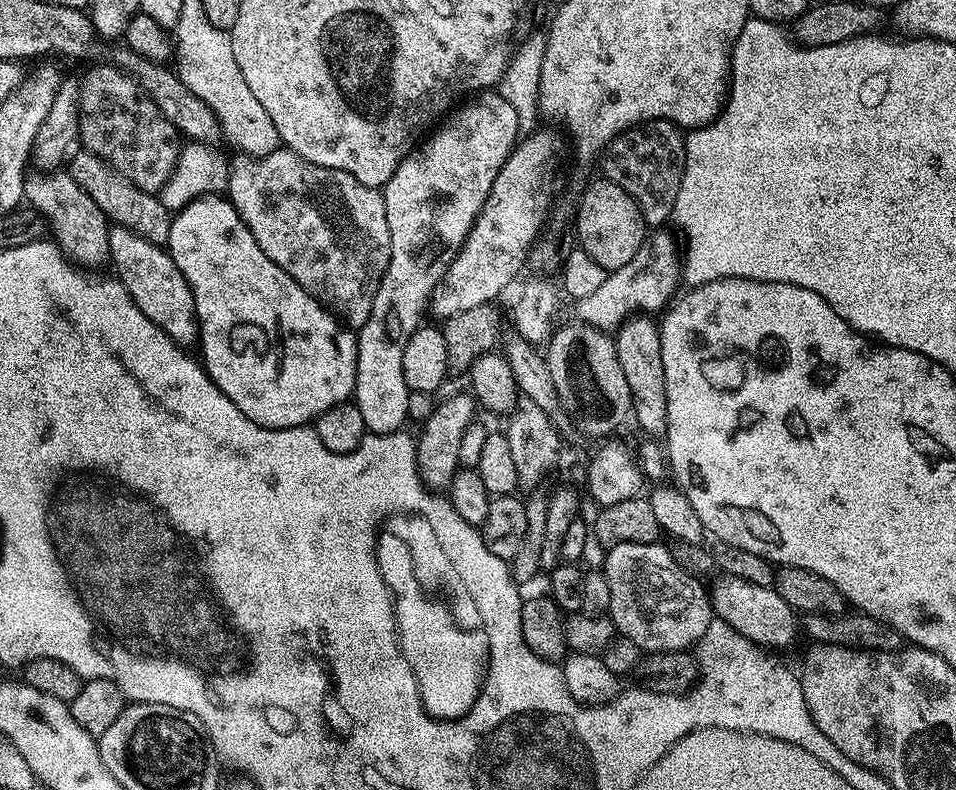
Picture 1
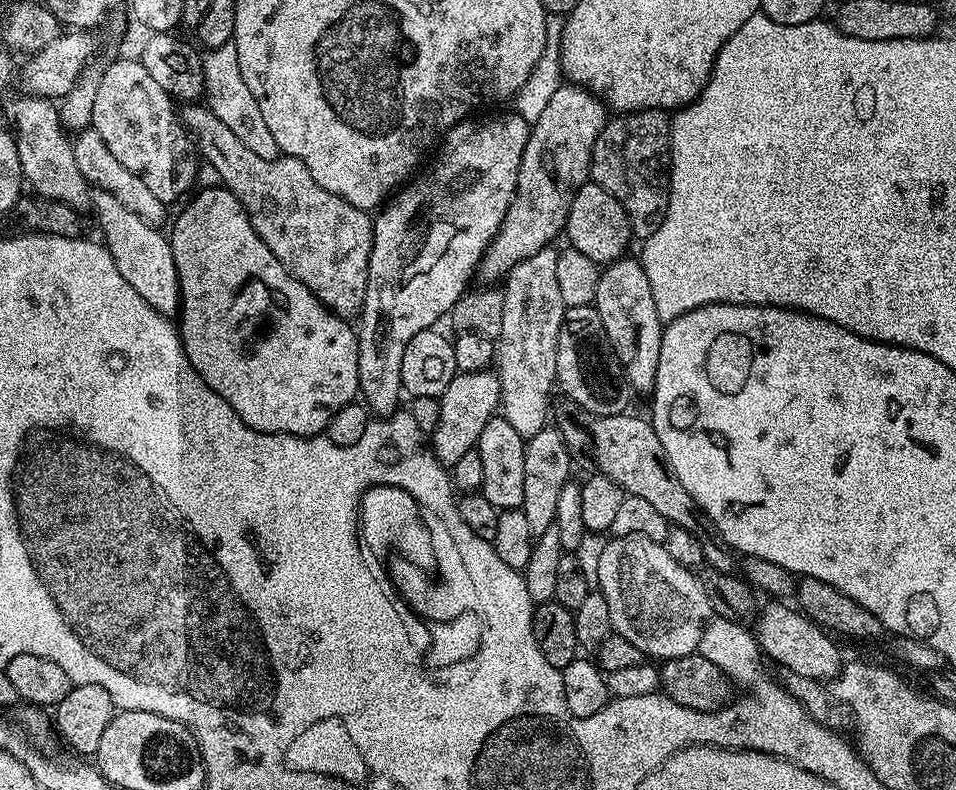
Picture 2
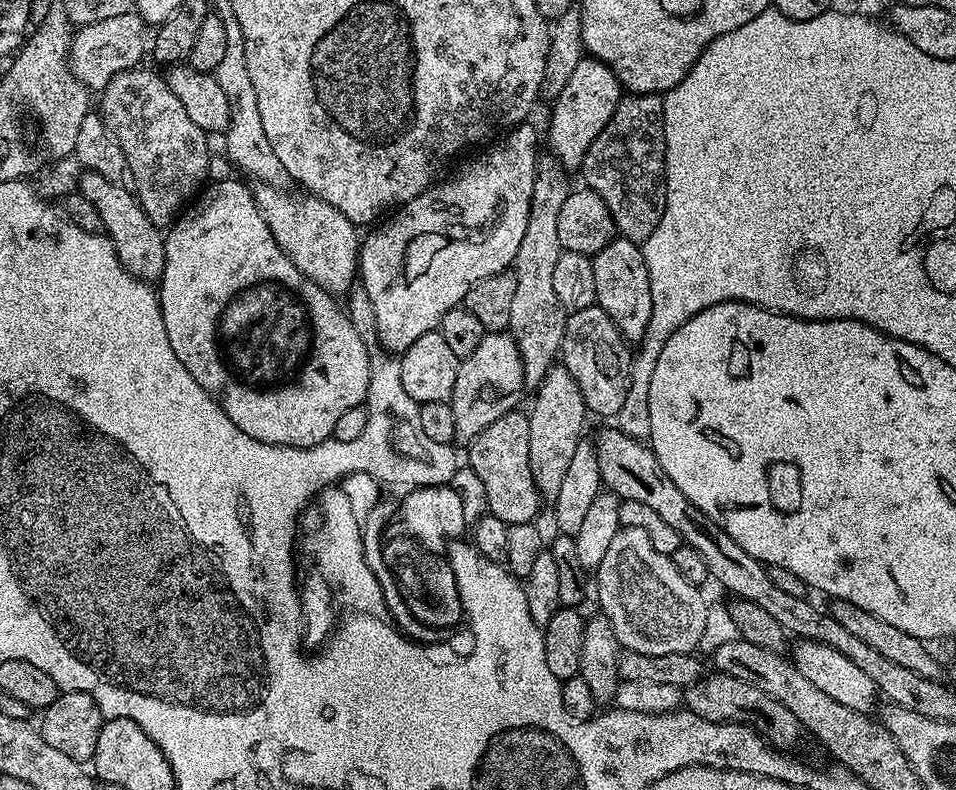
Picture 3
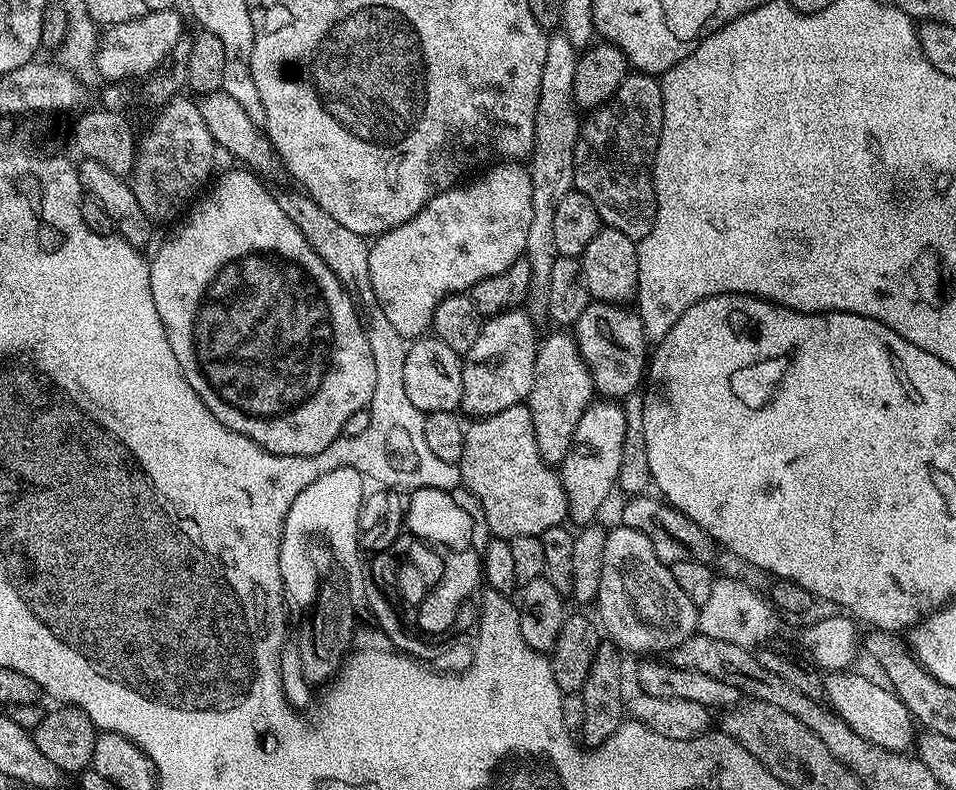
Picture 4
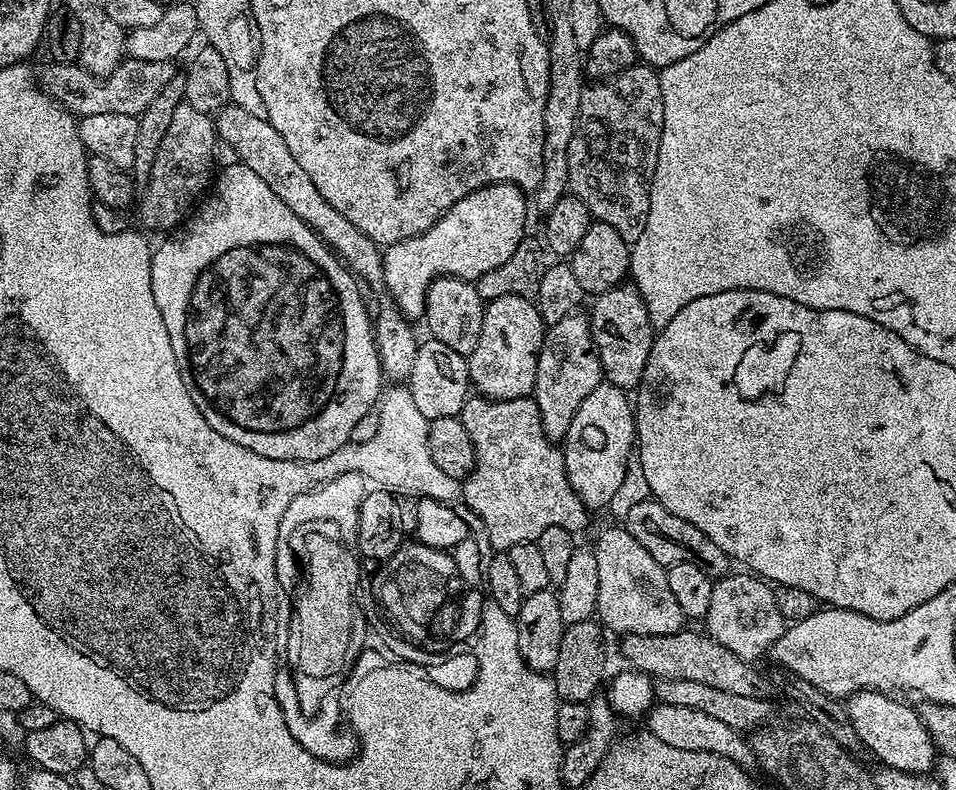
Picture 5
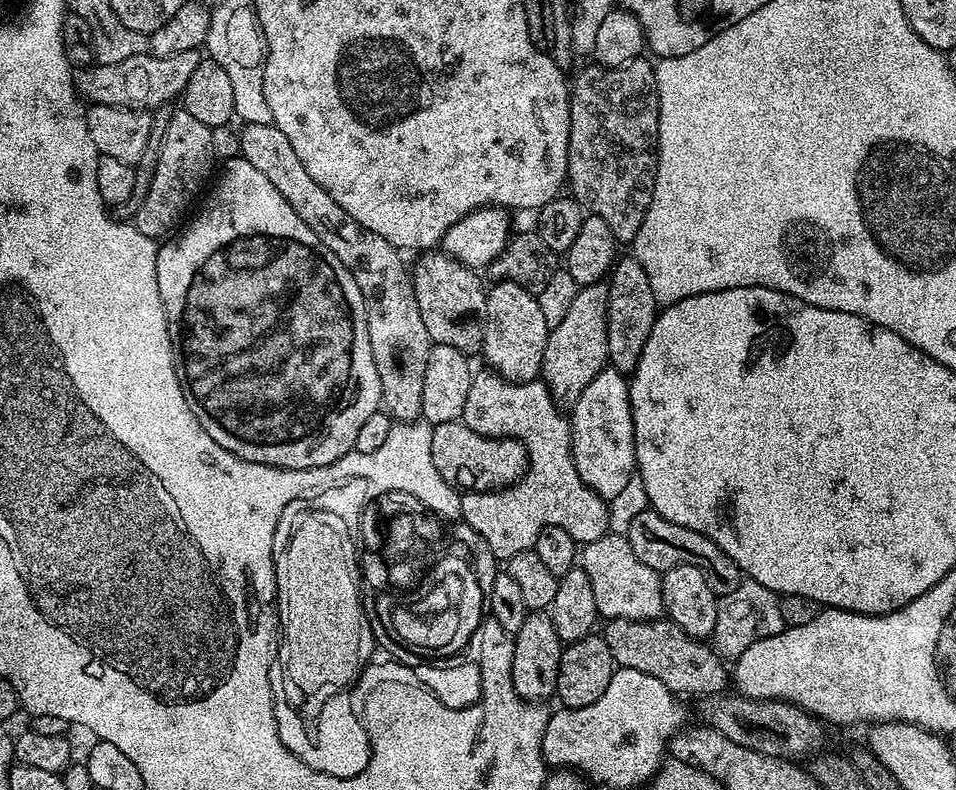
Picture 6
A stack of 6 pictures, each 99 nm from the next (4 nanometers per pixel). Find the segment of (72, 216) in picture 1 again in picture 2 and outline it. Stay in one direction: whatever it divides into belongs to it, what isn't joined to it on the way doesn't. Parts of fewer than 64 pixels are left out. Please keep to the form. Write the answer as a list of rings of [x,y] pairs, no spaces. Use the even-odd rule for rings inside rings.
[[[19,95],[12,96],[5,102],[4,112],[12,123],[10,128],[16,137],[21,177],[26,181],[27,187],[29,184],[33,188],[29,189],[37,197],[66,203],[78,213],[87,213],[92,207],[92,188],[88,180],[82,178],[78,162],[74,162],[72,140],[60,125],[59,107],[43,96]]]

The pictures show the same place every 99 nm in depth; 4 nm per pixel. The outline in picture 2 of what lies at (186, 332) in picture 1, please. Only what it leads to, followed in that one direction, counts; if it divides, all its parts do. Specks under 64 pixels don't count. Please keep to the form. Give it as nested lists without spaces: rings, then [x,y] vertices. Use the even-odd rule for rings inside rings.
[[[92,188],[91,215],[96,215],[100,223],[102,243],[107,248],[110,258],[114,258],[114,266],[130,287],[143,298],[146,306],[158,310],[161,316],[175,317],[180,311],[180,283],[178,270],[174,266],[171,239],[161,229],[150,226],[132,213],[127,206],[122,206],[114,194],[106,194],[106,190]]]

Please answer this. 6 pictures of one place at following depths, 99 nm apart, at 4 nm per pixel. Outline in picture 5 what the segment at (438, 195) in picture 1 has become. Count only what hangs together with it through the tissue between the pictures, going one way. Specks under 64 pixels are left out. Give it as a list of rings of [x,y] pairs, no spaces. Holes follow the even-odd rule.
[[[488,184],[454,202],[430,230],[387,245],[382,252],[383,287],[392,295],[391,303],[409,321],[416,322],[424,315],[428,287],[439,276],[457,276],[475,282],[486,270],[502,266],[526,236],[524,223],[528,220],[530,204],[524,199],[525,193],[515,184]]]

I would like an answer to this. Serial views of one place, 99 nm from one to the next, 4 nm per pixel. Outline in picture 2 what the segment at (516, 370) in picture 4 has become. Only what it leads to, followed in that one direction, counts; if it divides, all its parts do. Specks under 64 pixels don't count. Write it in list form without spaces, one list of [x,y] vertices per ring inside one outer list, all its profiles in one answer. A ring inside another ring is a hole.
[[[492,370],[460,372],[438,399],[438,426],[430,433],[430,447],[440,464],[451,466],[475,449],[482,438],[482,430],[486,430],[486,422],[497,415],[500,408],[500,377]]]

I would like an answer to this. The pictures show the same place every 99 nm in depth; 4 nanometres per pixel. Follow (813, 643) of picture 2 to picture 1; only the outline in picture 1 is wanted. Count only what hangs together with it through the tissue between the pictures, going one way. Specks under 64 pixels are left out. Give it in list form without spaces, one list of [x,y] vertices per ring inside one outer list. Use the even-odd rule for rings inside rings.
[[[733,576],[721,581],[721,584],[710,592],[715,619],[726,622],[726,626],[734,626],[734,630],[738,630],[742,638],[750,638],[750,642],[765,650],[788,648],[795,642],[798,614],[783,600],[782,594],[776,592],[775,587],[754,586]]]

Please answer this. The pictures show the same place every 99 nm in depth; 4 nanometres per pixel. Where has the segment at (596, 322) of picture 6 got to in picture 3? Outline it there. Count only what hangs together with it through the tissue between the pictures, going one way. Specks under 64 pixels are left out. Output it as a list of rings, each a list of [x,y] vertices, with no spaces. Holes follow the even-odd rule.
[[[562,366],[552,367],[542,382],[535,385],[534,392],[536,397],[532,400],[532,409],[526,412],[530,422],[530,474],[534,474],[534,486],[541,501],[554,502],[566,478],[570,458],[574,458],[574,450],[578,450],[585,435],[584,416],[587,417],[589,411],[584,405],[582,390],[578,390],[578,382],[574,382],[570,370]]]

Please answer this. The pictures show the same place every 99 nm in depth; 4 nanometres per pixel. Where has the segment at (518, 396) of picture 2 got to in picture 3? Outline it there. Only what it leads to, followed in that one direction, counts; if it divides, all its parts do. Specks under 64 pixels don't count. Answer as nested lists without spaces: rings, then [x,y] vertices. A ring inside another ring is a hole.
[[[544,154],[539,157],[530,218],[514,261],[518,287],[510,309],[508,328],[516,339],[524,367],[524,383],[528,386],[540,384],[545,374],[557,363],[564,333],[566,313],[558,302],[558,294],[554,294],[554,266],[562,251],[558,242],[558,210],[562,210],[562,202],[566,202],[570,191],[567,175],[569,173],[564,165],[555,156]]]

